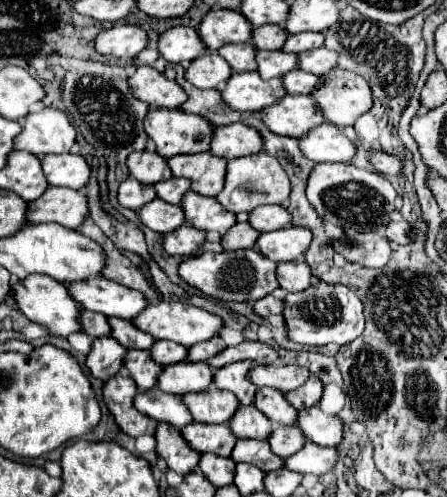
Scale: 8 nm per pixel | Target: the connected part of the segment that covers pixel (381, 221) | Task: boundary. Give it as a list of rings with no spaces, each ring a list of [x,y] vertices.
[[[317,163],[307,179],[307,199],[319,217],[343,229],[379,231],[395,211],[397,191],[383,175],[359,169],[351,163]]]

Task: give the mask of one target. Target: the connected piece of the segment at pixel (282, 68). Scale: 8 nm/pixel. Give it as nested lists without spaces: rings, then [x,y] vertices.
[[[257,51],[257,73],[261,79],[281,77],[293,69],[297,69],[297,55],[285,51]]]

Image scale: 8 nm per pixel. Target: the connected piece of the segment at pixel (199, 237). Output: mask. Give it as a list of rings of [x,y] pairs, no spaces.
[[[181,225],[175,231],[163,235],[163,249],[169,255],[189,257],[201,247],[203,241],[205,241],[205,233],[203,231],[197,231],[191,225]]]

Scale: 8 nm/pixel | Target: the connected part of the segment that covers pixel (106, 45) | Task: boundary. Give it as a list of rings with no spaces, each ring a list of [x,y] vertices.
[[[115,25],[111,29],[103,29],[93,39],[93,45],[101,55],[133,59],[147,47],[147,33],[137,25]]]

